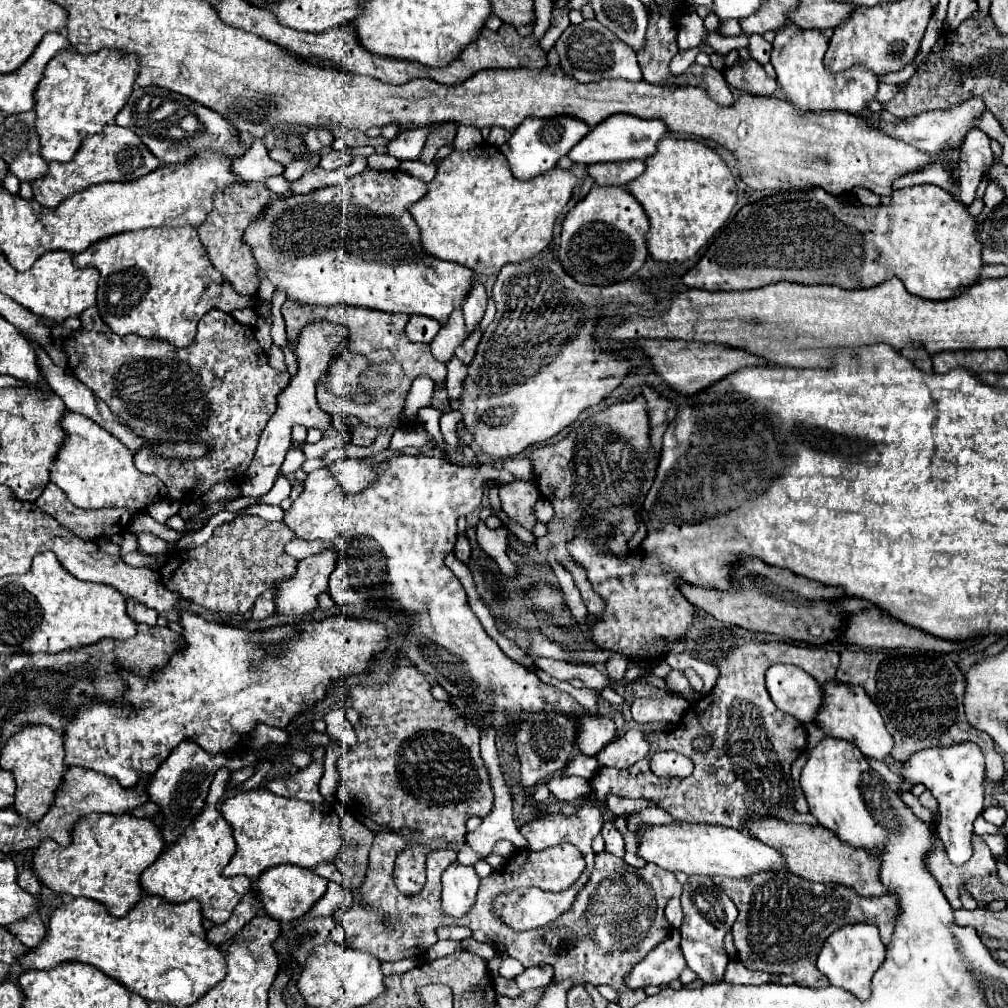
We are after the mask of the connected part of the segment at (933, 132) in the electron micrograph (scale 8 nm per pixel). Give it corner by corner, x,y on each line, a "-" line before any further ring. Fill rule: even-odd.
969,97
967,101
963,103
957,103
953,105
951,109
945,109
945,111
929,111
925,115
917,115
917,117
909,117
901,123
885,123
885,121
869,121
873,123
875,127
881,127
887,135
893,135
895,139
903,139
905,143
921,149
921,151
927,151
927,153
939,153
943,151
945,147
959,147
965,139
965,135
973,129
973,123
975,119
979,119
985,111
985,103
981,97

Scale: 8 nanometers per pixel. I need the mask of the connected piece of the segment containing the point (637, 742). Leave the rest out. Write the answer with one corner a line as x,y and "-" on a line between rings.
631,729
617,741
609,743
609,747
599,751
597,761
599,761
599,765
625,769
625,767
631,767
633,763
637,763
639,759
643,759
647,751
649,751
649,741
645,737
645,731

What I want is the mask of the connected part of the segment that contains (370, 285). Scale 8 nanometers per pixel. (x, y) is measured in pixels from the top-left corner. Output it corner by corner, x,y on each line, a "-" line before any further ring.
367,169
355,177
349,177
347,181
339,183
339,185
329,185
329,187
323,187
323,189
315,189
307,195
297,195
293,193
291,197
277,197
275,201
271,201
265,211
247,227
245,235
243,235
243,241
249,243
249,247
253,247
253,257
255,257
255,263
257,263
257,275
259,275
259,281
263,279
271,279
271,283
277,287
277,289
283,289
287,293
287,299
295,301
295,303
301,303
301,305
355,305
355,307
365,307
365,309
375,309
375,311
385,311
385,313
419,313
419,315
427,315
431,319
437,319
439,323
445,323
451,315
451,311
455,307
459,307
467,295
467,291
471,289
471,283
473,283
473,271
459,265
459,263
453,263
453,261
443,261
443,259
437,259
433,255
429,255
421,243
415,241
415,237
421,237
421,231
413,219
413,215
409,213
409,207
413,203
417,203
421,197
427,195
427,185
407,173
401,173
401,171
373,171
373,169

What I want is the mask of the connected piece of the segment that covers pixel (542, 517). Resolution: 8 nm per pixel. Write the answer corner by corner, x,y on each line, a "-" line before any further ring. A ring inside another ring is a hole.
541,497
537,501
537,505
535,505
535,515
537,515
537,519
541,523
549,523
549,519
553,519
553,507
551,507
551,503

